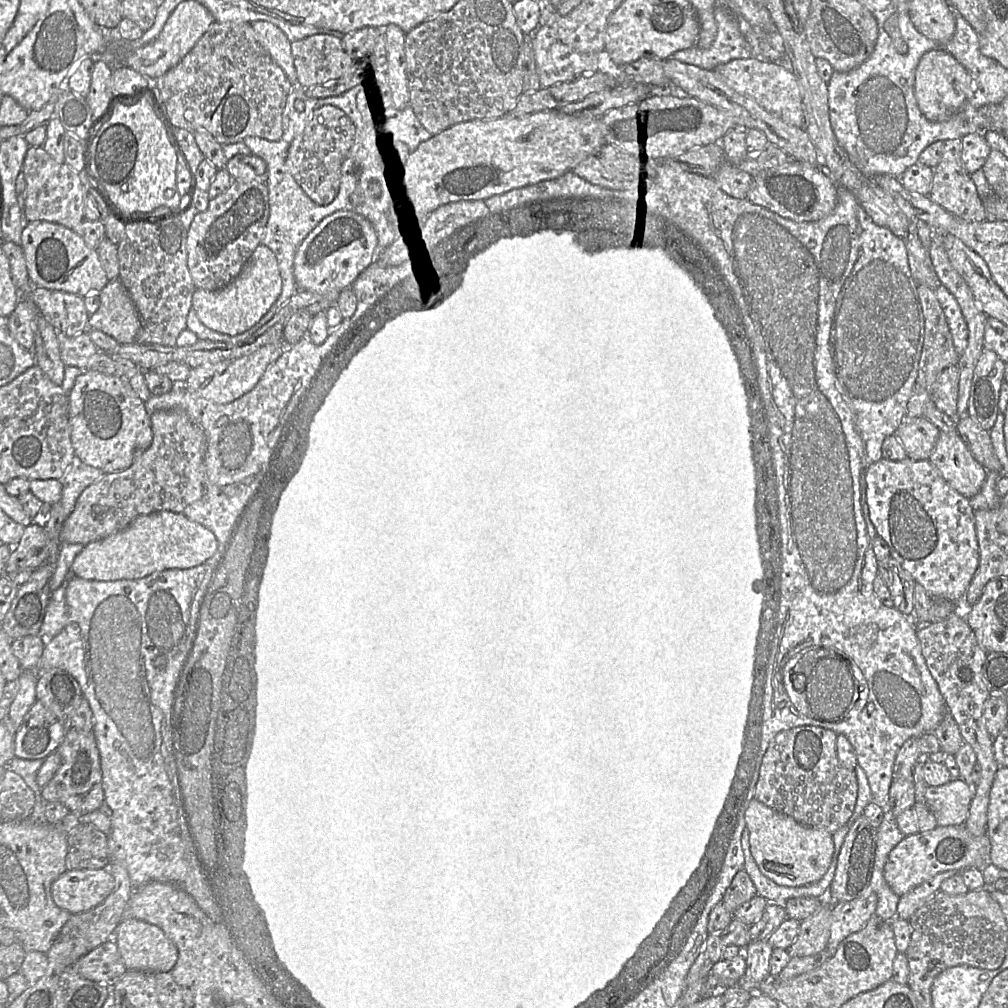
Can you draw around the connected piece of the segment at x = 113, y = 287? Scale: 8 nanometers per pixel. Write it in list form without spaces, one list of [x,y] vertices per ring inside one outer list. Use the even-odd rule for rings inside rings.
[[[110,280],[99,297],[100,306],[90,315],[88,327],[110,335],[119,344],[136,343],[141,320],[121,280]]]

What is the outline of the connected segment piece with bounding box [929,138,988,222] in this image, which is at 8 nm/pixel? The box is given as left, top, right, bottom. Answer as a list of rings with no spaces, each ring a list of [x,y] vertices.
[[[947,139],[944,141],[943,156],[934,169],[934,177],[929,198],[947,212],[968,222],[981,222],[988,219],[983,202],[970,177],[963,167],[961,160],[961,139]]]

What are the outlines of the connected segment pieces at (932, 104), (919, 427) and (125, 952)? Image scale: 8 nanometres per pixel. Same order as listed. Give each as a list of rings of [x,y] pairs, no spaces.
[[[927,51],[915,72],[914,93],[922,114],[930,121],[940,122],[958,113],[974,92],[974,82],[968,71],[947,51]]]
[[[905,417],[895,434],[912,460],[928,460],[939,438],[940,430],[923,417]]]
[[[123,918],[113,936],[127,970],[169,972],[178,957],[177,948],[157,926],[135,918]]]

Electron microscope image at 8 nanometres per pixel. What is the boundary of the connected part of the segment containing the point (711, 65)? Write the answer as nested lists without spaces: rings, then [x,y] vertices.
[[[718,4],[715,8],[715,21],[717,33],[709,48],[699,49],[693,46],[675,52],[669,59],[700,69],[714,70],[719,65],[750,56],[736,15]]]

